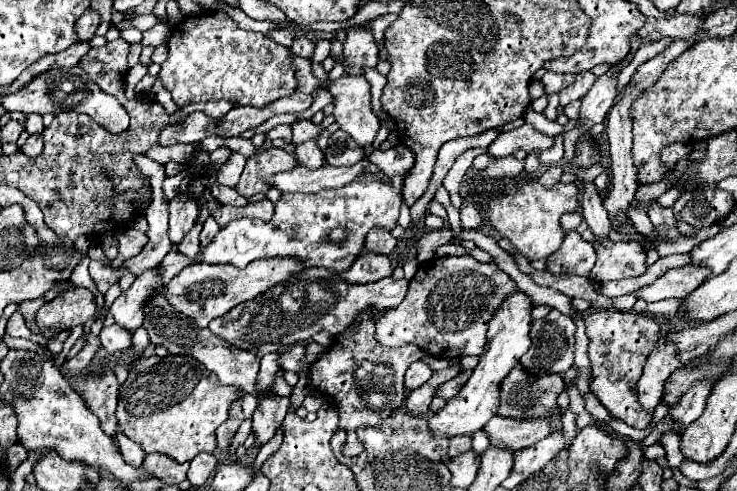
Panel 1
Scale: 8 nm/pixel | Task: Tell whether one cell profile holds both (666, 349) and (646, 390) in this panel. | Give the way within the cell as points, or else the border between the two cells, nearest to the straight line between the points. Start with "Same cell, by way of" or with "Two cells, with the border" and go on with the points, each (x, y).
Same cell, by way of (652, 370)

